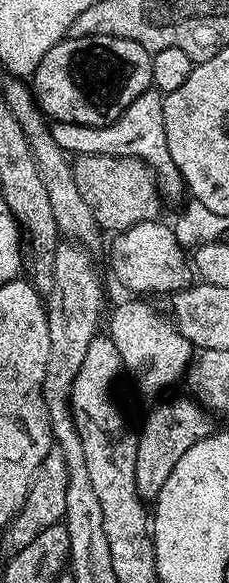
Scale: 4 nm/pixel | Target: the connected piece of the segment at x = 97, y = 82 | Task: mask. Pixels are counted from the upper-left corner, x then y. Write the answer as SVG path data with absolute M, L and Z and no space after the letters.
M89 35L59 41L37 63L29 84L35 94L35 104L52 122L64 121L89 127L101 127L113 123L127 110L129 103L152 88L153 63L151 52L133 39L117 39L113 35Z

